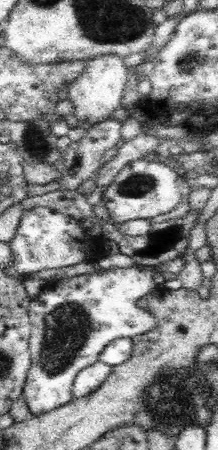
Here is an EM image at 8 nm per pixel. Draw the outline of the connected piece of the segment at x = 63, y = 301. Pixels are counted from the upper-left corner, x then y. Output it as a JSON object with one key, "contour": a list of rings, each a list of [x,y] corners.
{"contour":[[[170,260],[156,267],[101,269],[48,285],[30,303],[31,366],[22,390],[29,412],[40,415],[73,400],[72,384],[78,372],[95,364],[104,348],[117,339],[132,339],[155,328],[157,317],[138,306],[141,298],[157,287],[153,274],[158,268],[179,274],[181,260]]]}

